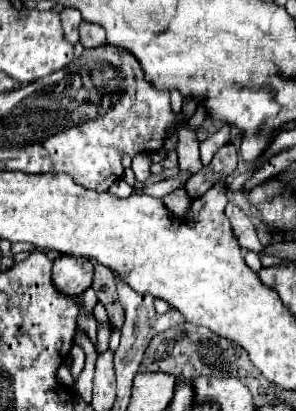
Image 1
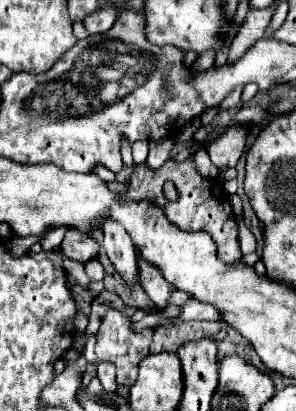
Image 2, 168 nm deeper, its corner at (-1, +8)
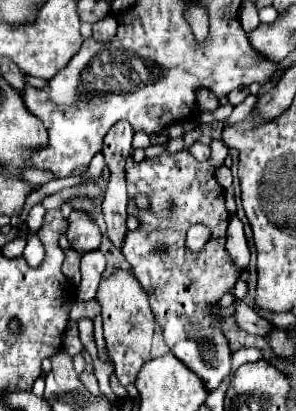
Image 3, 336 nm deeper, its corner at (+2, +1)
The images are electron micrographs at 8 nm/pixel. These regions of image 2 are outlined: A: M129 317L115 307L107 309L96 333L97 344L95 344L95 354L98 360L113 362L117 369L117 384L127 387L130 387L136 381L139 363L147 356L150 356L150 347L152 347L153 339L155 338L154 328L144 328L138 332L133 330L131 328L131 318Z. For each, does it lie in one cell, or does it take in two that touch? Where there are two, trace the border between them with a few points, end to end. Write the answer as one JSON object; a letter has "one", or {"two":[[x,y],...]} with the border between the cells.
{"A":"one"}

